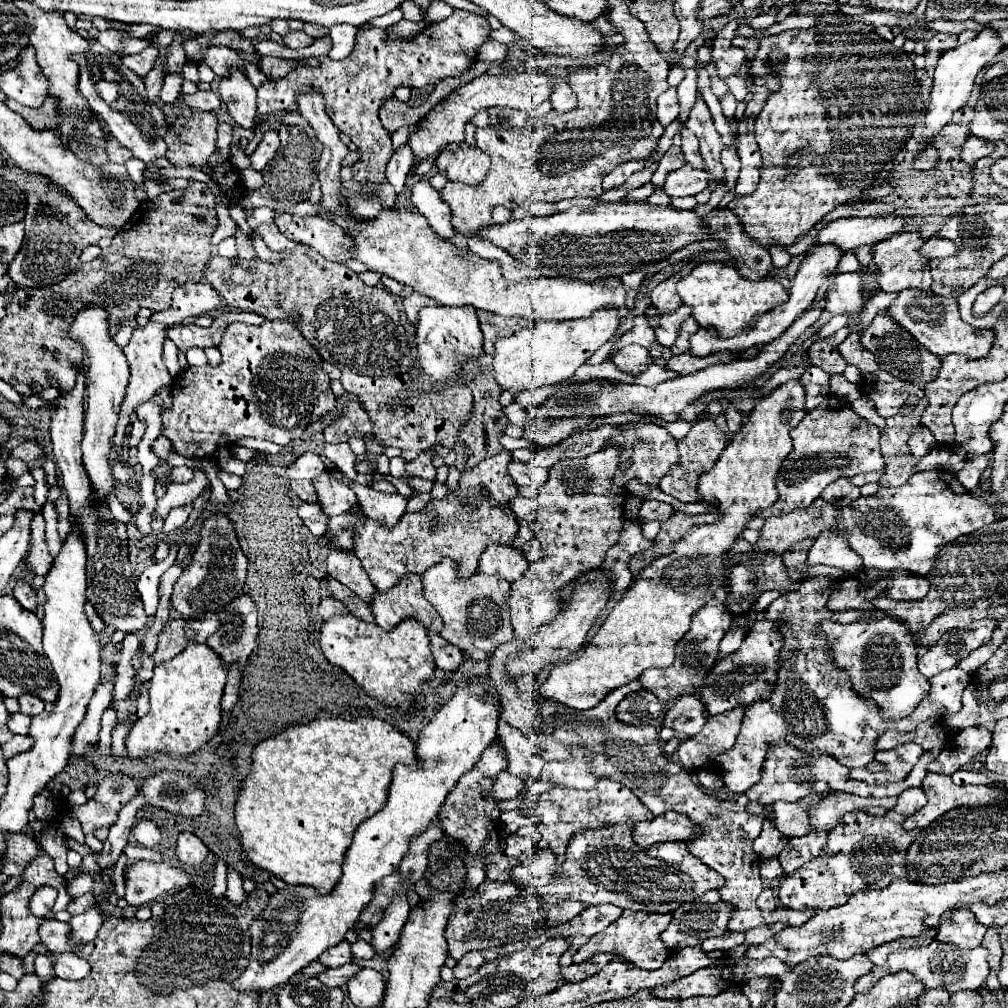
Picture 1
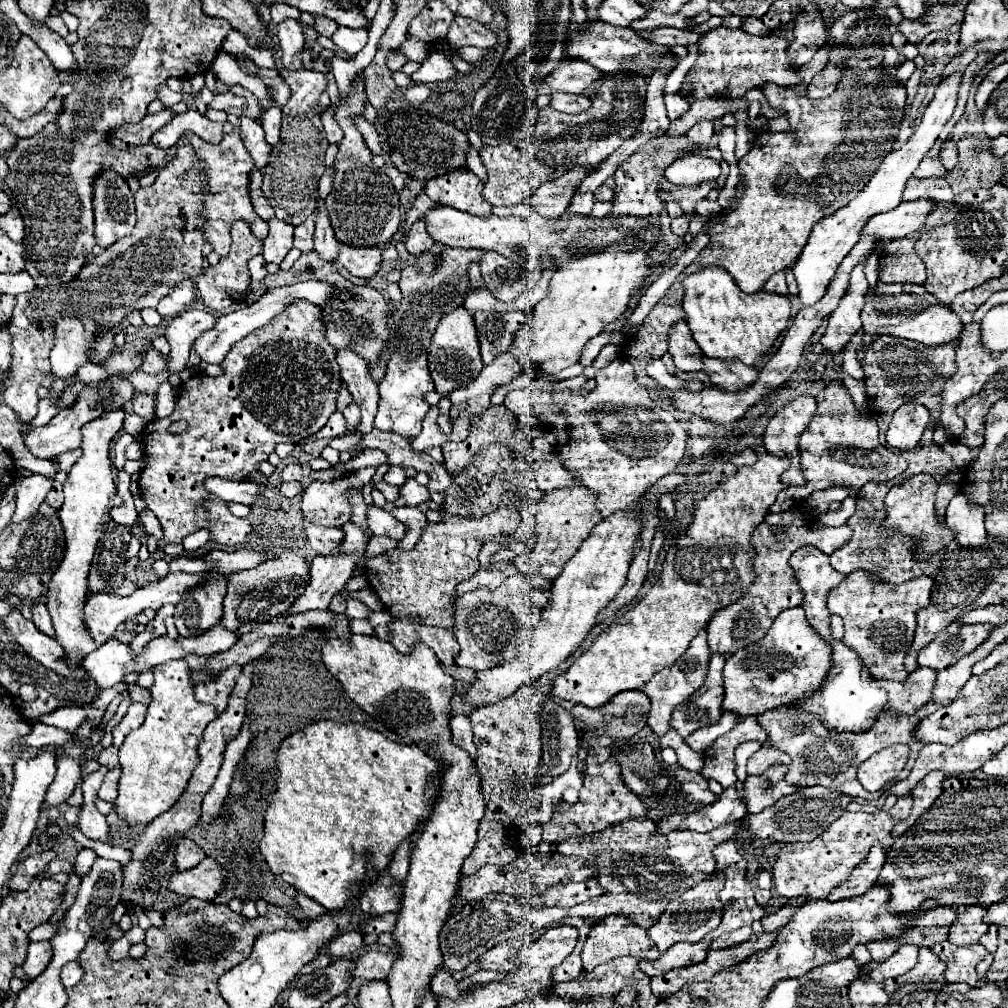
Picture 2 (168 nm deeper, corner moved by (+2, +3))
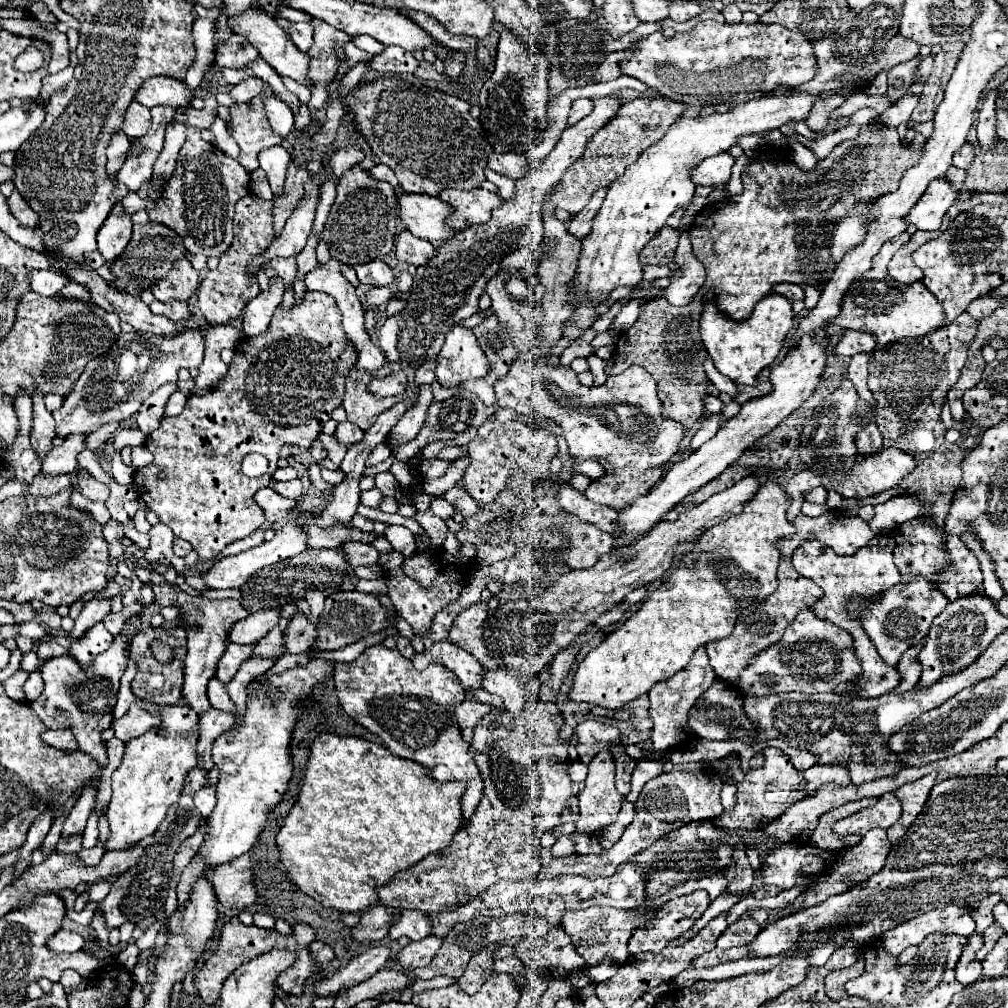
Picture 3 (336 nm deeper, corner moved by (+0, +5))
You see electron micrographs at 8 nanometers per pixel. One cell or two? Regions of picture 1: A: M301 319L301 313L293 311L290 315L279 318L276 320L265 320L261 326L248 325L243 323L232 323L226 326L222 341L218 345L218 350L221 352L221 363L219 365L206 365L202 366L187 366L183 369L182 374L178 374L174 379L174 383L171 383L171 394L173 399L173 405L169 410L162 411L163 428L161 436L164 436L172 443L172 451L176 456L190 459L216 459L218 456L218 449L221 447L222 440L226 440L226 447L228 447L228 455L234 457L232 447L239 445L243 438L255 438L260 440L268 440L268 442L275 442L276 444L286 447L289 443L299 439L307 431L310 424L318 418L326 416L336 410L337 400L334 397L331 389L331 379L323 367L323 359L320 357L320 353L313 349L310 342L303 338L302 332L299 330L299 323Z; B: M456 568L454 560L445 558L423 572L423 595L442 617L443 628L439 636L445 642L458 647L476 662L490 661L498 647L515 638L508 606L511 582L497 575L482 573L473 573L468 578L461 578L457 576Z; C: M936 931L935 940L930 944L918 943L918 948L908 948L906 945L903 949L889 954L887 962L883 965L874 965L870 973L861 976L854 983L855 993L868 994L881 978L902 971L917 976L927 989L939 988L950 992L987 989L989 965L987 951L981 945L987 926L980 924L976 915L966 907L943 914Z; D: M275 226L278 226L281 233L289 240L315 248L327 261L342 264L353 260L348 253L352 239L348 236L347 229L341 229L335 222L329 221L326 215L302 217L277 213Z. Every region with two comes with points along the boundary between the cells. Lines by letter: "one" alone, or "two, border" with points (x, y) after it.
A: one
B: one
C: two, border (935, 940), (970, 948), (981, 945)
D: one

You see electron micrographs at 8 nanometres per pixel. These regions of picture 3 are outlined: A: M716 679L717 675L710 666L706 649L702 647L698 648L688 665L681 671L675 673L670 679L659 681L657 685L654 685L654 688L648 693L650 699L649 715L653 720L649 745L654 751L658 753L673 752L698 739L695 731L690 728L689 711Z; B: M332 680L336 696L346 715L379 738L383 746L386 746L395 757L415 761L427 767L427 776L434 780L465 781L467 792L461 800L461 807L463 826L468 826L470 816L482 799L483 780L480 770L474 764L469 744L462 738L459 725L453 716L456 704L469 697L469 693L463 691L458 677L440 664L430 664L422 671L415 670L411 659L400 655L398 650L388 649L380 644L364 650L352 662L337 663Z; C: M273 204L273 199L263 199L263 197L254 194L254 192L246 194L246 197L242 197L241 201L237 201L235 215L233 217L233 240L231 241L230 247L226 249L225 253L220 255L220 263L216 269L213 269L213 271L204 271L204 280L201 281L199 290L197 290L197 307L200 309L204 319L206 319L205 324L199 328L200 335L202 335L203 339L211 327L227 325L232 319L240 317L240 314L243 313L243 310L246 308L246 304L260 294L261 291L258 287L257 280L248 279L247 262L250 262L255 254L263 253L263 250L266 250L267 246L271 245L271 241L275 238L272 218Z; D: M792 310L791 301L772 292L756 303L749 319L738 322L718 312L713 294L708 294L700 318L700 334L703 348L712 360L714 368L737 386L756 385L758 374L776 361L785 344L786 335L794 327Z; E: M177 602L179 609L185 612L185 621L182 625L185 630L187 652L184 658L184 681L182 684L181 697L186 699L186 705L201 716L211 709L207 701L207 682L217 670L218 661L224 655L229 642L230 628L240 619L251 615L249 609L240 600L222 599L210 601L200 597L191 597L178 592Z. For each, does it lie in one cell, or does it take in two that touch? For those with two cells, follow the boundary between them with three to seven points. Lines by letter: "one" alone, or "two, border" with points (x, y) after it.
A: one
B: one
C: one
D: one
E: one

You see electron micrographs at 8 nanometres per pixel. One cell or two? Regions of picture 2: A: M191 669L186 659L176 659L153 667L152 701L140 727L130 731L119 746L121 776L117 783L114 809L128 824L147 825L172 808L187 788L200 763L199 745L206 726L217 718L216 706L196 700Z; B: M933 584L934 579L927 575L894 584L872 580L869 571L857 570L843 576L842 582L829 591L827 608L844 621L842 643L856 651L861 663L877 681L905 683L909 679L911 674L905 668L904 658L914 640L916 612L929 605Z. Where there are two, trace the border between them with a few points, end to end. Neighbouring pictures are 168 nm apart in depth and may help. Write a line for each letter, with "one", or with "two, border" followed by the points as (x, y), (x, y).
A: one
B: one

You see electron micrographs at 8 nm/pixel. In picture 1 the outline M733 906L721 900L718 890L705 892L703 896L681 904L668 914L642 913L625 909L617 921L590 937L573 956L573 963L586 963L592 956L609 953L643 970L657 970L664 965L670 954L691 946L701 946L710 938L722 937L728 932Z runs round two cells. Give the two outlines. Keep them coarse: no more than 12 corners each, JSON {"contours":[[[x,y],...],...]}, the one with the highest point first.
{"contours":[[[718,890],[681,904],[661,935],[670,953],[726,935]],[[625,909],[590,937],[573,963],[609,953],[657,970],[671,954],[661,939],[671,913]]]}

